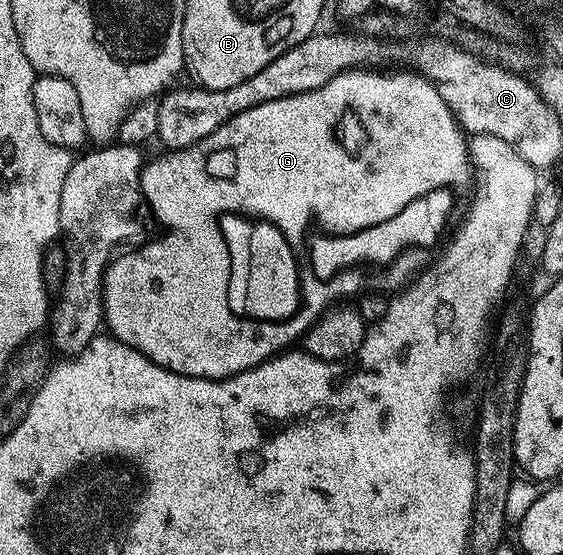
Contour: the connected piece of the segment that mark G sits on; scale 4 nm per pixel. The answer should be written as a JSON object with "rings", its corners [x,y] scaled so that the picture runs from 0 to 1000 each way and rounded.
{"rings":[[[657,126],[606,130],[590,148],[552,166],[448,191],[448,198],[419,205],[377,234],[377,241],[355,249],[355,256],[332,267],[290,272],[290,281],[275,288],[261,286],[254,294],[250,351],[309,416],[309,432],[274,432],[240,454],[204,459],[190,476],[188,494],[181,501],[181,553],[187,589],[204,613],[217,613],[229,627],[254,634],[268,652],[302,670],[364,685],[403,685],[458,656],[471,656],[513,629],[528,605],[528,613],[542,607],[561,575],[602,539],[599,533],[632,532],[648,505],[664,519],[712,521],[730,499],[766,474],[778,423],[798,404],[801,413],[819,411],[822,391],[806,389],[799,396],[799,387],[812,378],[821,353],[833,355],[838,346],[838,297],[829,247],[790,187],[787,168],[755,137],[728,126],[707,130],[702,137],[650,128]]]}

